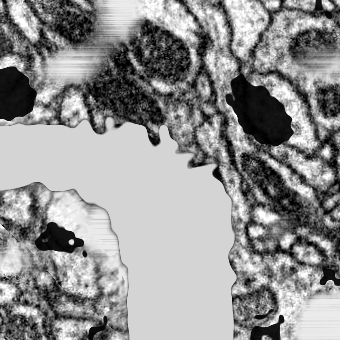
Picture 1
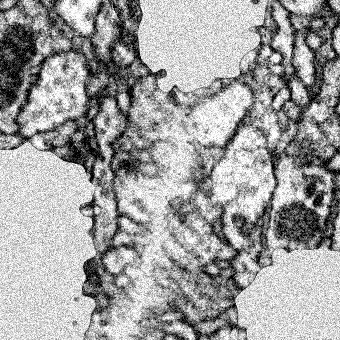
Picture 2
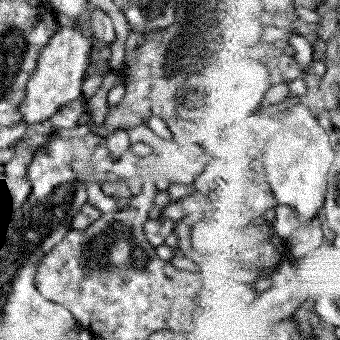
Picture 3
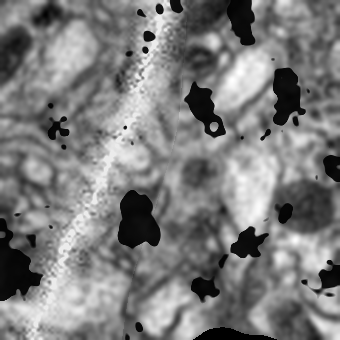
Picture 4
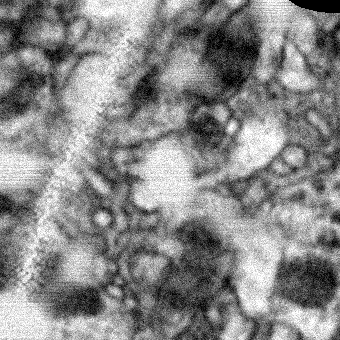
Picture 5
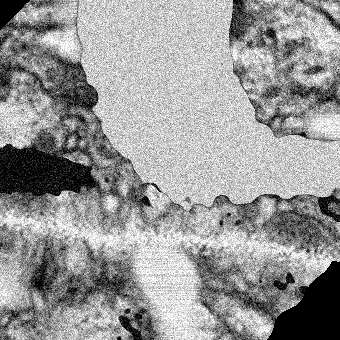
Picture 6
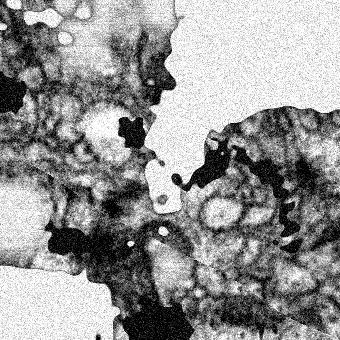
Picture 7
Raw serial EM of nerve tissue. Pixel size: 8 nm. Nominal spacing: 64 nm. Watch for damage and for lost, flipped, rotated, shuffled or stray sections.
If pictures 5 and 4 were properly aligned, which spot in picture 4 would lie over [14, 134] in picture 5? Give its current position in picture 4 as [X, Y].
[4, 99]

